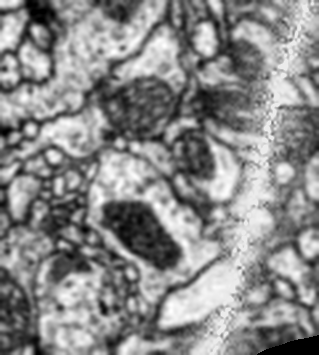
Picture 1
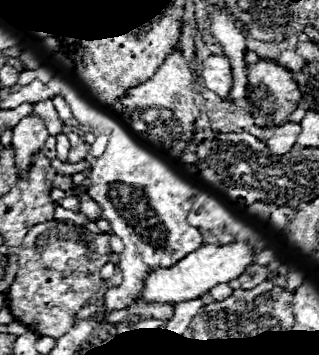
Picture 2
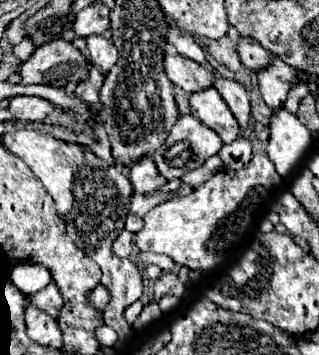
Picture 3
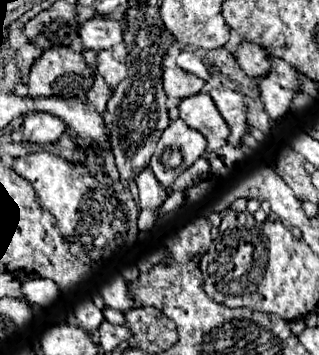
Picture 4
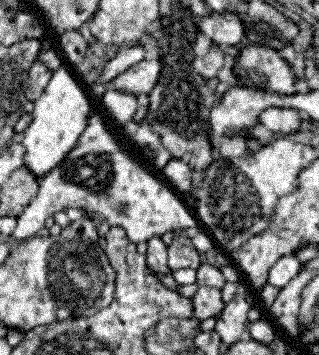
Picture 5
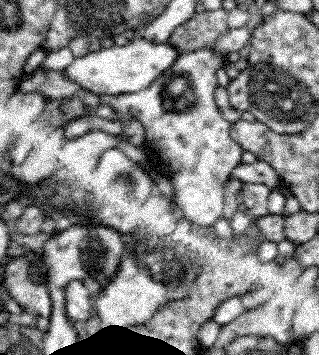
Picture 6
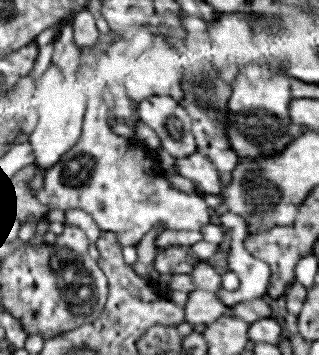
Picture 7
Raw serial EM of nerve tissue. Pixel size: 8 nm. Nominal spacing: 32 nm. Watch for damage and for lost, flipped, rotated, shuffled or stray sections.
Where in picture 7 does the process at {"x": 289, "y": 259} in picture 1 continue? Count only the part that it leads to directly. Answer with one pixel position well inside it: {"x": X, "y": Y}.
{"x": 64, "y": 53}

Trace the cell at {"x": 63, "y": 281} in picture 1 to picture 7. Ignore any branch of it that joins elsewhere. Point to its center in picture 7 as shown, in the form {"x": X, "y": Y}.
{"x": 50, "y": 293}

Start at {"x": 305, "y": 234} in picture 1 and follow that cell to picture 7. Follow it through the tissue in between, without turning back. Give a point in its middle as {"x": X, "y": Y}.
{"x": 85, "y": 34}

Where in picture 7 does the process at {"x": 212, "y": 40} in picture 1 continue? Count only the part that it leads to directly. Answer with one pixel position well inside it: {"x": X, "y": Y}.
{"x": 314, "y": 114}

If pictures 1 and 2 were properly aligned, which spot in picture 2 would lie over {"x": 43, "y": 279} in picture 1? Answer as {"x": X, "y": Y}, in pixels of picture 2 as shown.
{"x": 31, "y": 242}

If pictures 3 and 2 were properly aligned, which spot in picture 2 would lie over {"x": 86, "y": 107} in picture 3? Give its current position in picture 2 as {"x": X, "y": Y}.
{"x": 232, "y": 121}

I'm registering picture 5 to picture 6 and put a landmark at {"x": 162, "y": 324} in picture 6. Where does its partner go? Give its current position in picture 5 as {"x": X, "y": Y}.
{"x": 303, "y": 204}

